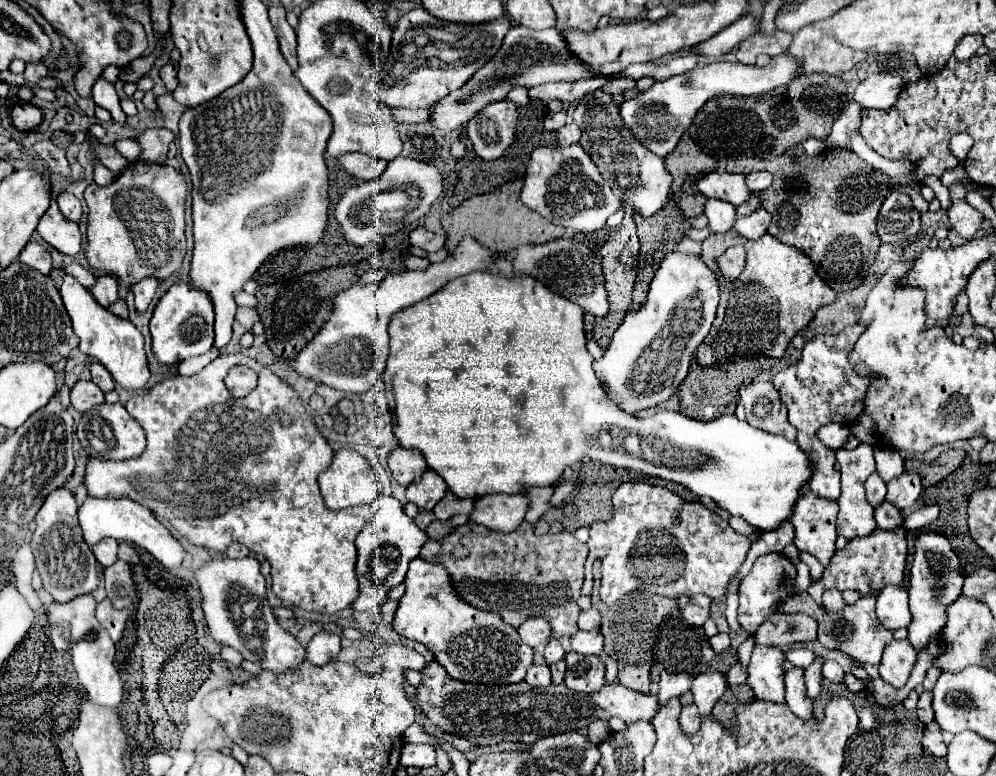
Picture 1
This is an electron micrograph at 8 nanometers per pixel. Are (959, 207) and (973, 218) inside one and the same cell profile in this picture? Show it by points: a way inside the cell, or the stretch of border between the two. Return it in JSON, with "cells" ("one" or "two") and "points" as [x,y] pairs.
{"cells":"one","points":[[968,211]]}

